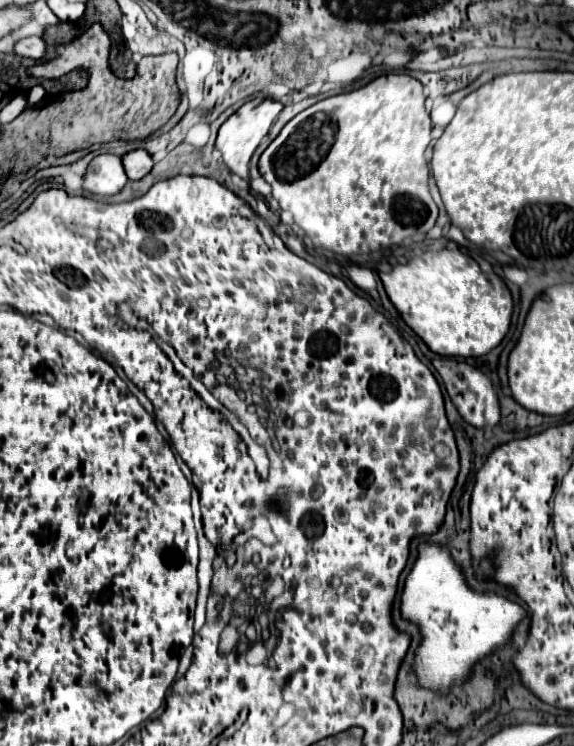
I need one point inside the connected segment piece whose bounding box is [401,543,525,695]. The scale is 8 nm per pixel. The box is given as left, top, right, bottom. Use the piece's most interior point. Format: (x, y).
(459, 627)

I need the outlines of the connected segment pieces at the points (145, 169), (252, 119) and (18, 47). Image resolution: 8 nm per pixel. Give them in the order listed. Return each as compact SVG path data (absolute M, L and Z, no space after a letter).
M145 149L129 151L129 153L125 153L121 159L123 159L125 175L127 175L129 179L133 179L133 181L145 177L145 175L151 171L151 167L153 167L153 159L151 159L151 155L149 155Z
M255 97L251 101L247 101L239 111L235 111L219 129L219 135L217 135L217 143L215 147L221 151L221 157L225 161L225 165L237 173L239 177L243 177L245 181L249 179L249 159L251 155L255 153L257 145L261 143L261 139L269 133L269 127L275 123L277 115L281 113L283 105L275 99L269 99L269 97Z
M25 37L25 39L19 39L15 43L15 55L21 55L21 57L31 57L31 59L41 59L45 55L45 43L41 37Z

